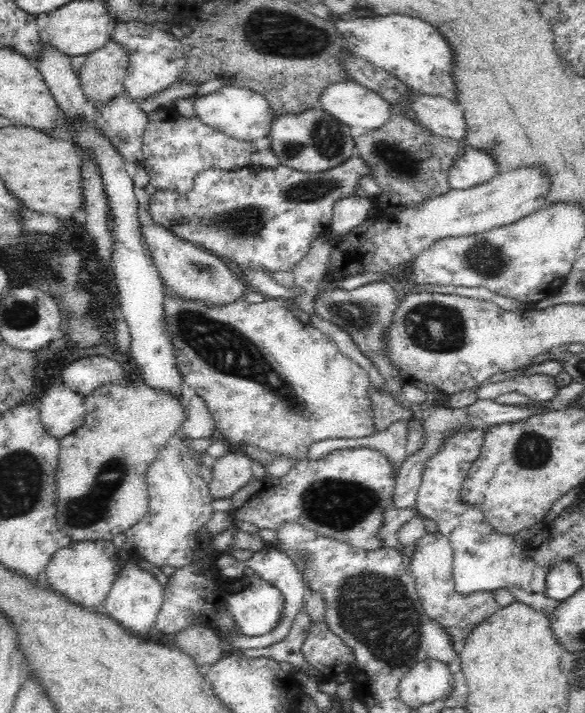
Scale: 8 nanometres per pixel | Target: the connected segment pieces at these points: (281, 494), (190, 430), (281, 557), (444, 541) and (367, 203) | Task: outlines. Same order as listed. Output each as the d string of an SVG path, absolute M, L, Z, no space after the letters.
M342 448L334 450L320 460L303 458L295 463L290 472L282 477L264 475L261 479L253 479L240 490L232 494L232 510L236 520L251 522L259 529L277 529L286 523L298 523L318 536L347 542L362 550L380 550L382 539L378 532L382 528L382 520L386 508L392 507L392 496L396 484L397 470L390 460L373 448Z
M192 396L188 403L188 414L181 426L180 435L188 441L194 438L209 438L216 429L214 419L201 396Z
M265 543L262 550L255 552L247 560L247 566L253 568L255 573L275 586L284 594L285 605L283 606L283 611L281 614L281 619L279 624L276 625L267 635L257 636L255 640L252 640L252 644L261 646L262 648L267 646L272 646L276 641L281 641L286 638L292 625L292 620L298 616L298 612L302 610L302 604L306 603L308 597L308 592L306 590L306 585L303 583L303 575L295 567L292 559L286 556L283 552L280 552L274 545Z
M427 532L416 540L416 550L411 556L407 570L416 585L422 607L428 618L435 620L450 635L454 649L460 654L466 639L475 626L494 614L500 606L492 591L483 591L473 594L460 594L455 589L453 577L454 549L450 541L442 533Z
M350 196L338 200L334 206L330 232L333 235L346 236L368 220L370 210L373 208L373 199L370 197Z

